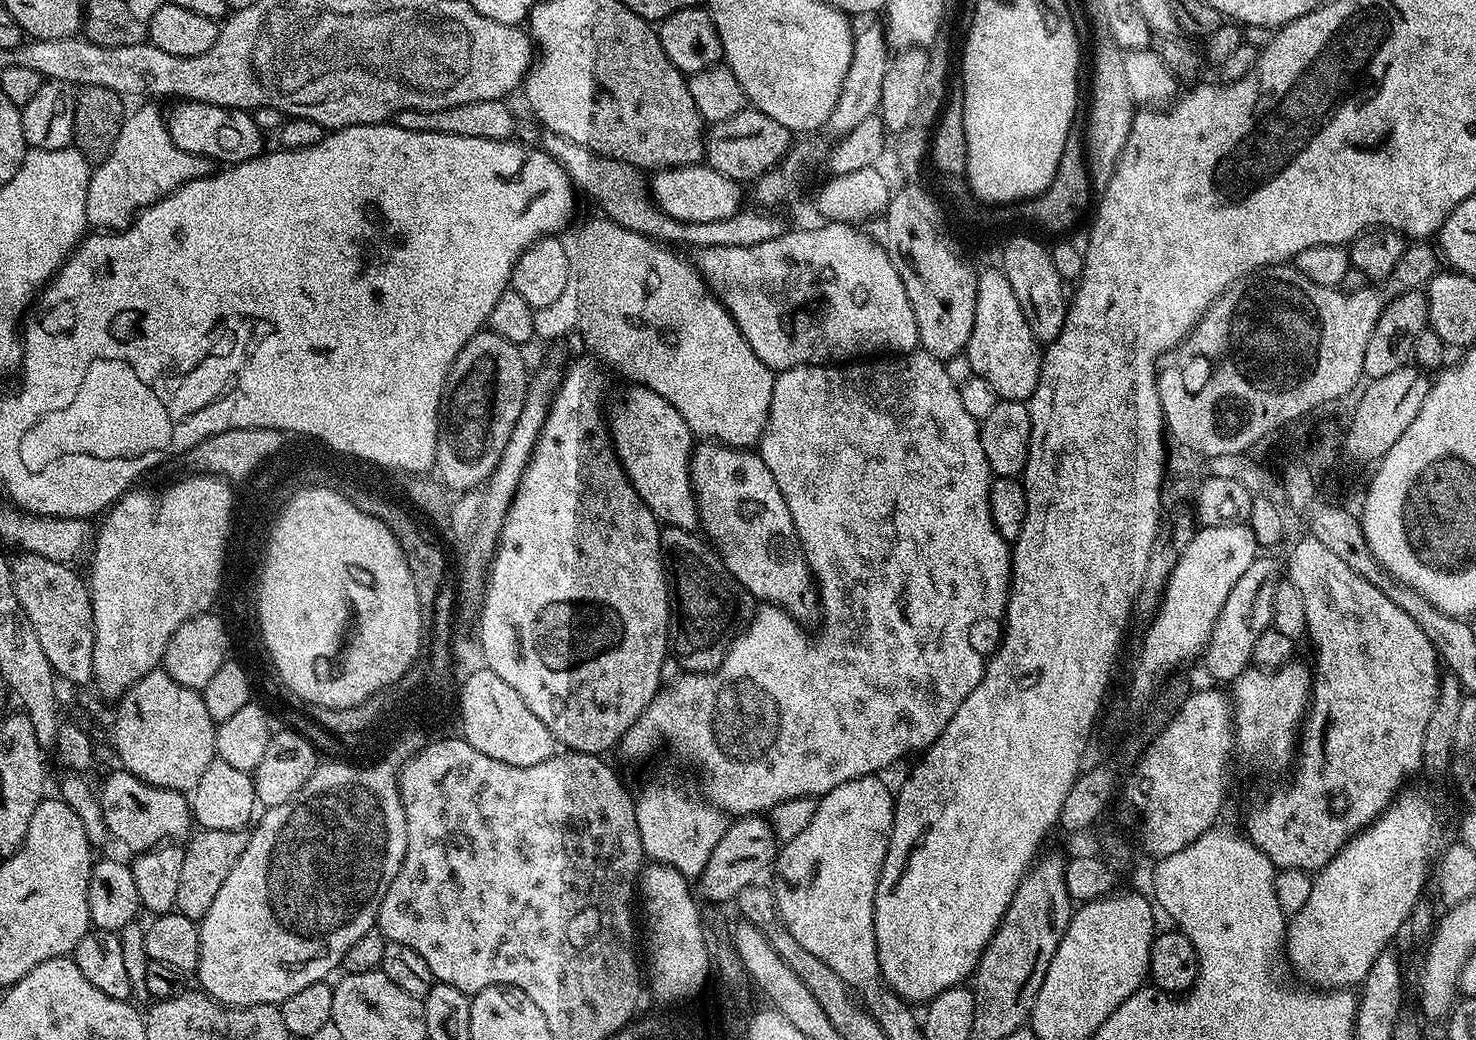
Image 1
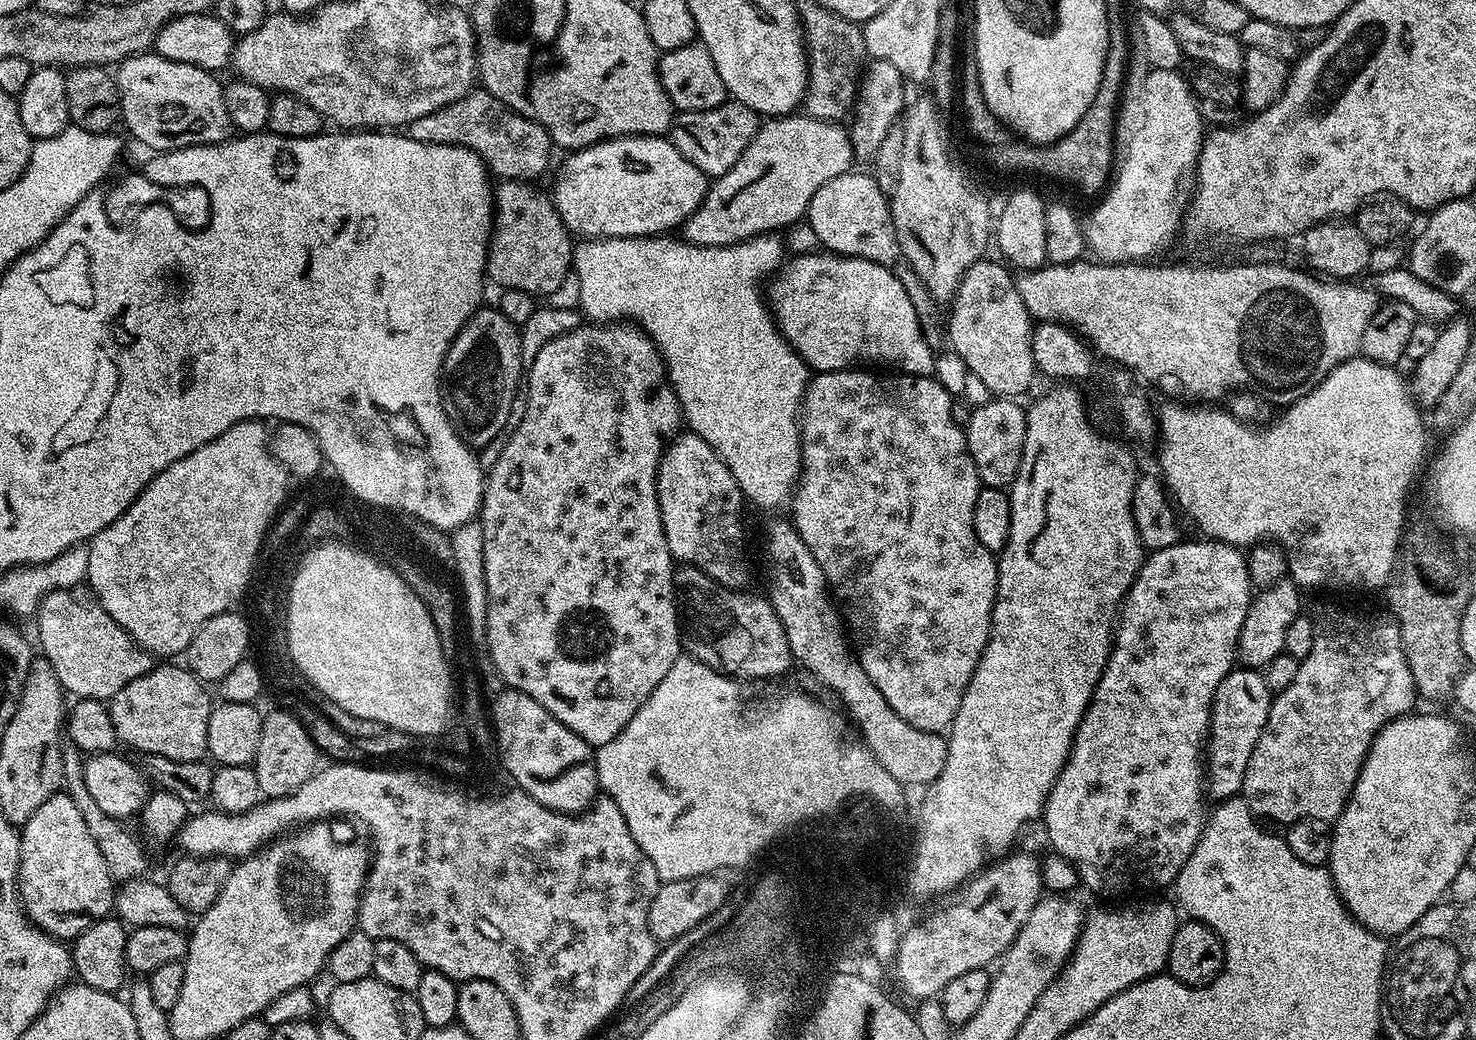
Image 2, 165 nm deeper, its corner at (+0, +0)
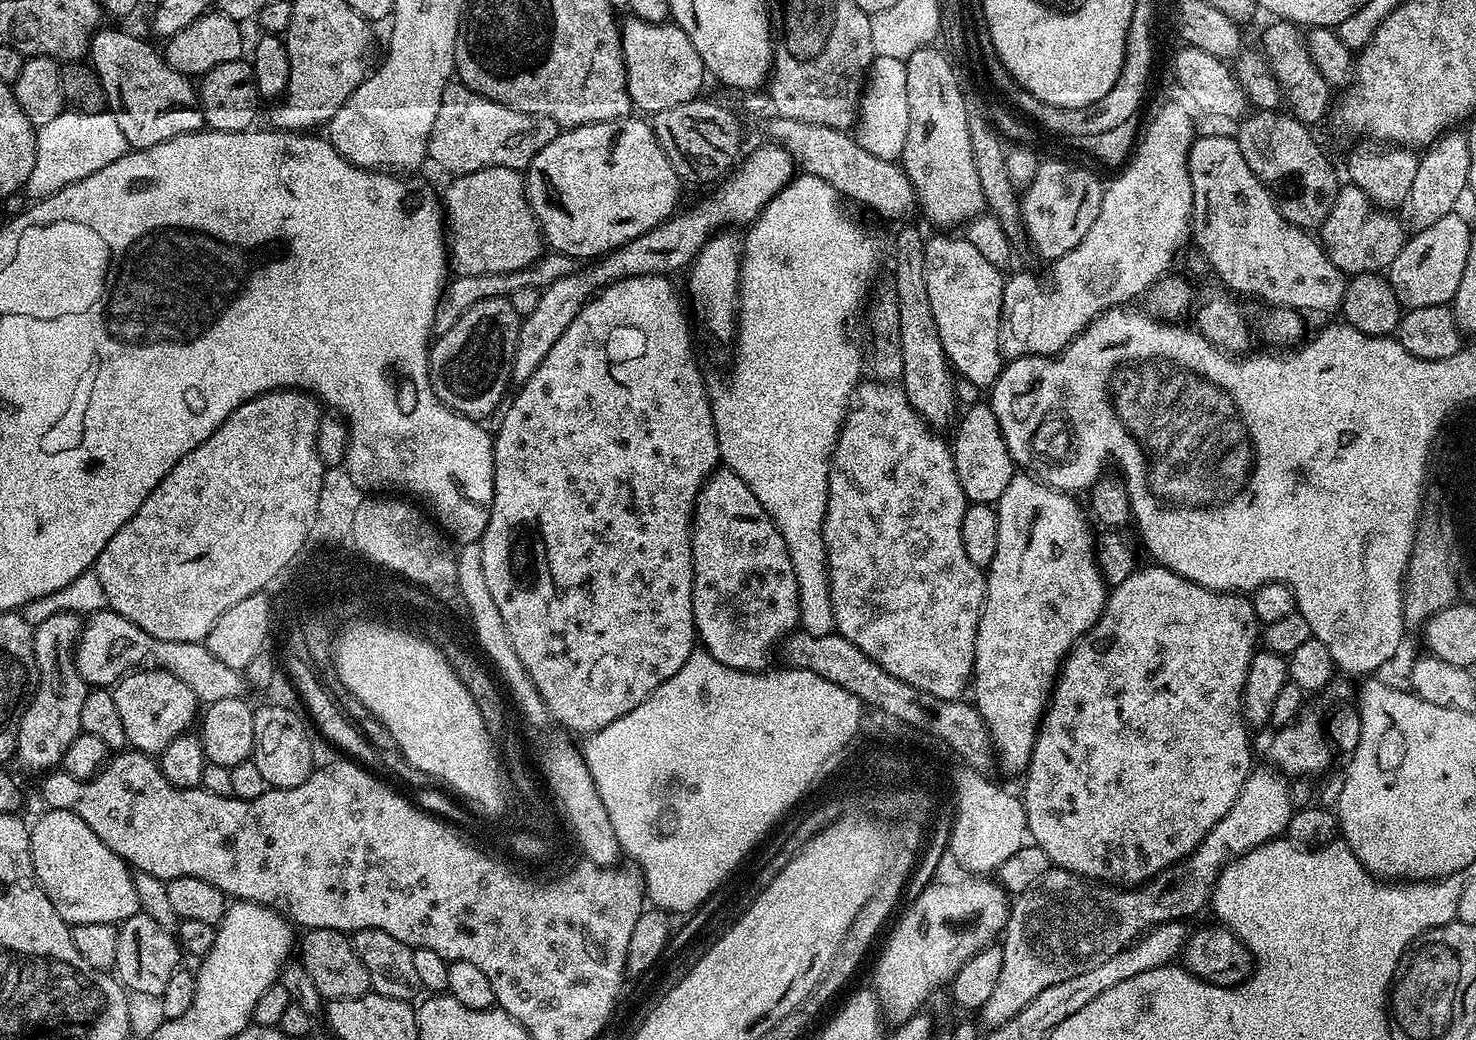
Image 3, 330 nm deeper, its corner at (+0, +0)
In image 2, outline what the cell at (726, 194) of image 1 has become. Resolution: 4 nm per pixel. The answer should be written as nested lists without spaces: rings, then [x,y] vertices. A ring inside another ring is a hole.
[[[618,136],[614,140],[603,140],[597,144],[592,144],[589,148],[578,148],[567,153],[564,165],[560,168],[560,173],[556,176],[556,181],[550,187],[552,204],[558,210],[562,222],[568,227],[569,232],[579,234],[584,238],[599,238],[600,240],[609,240],[610,238],[630,238],[631,236],[658,236],[661,234],[671,233],[671,228],[679,229],[685,220],[689,220],[694,214],[694,210],[700,208],[700,203],[708,192],[710,183],[709,177],[704,175],[694,162],[686,162],[682,154],[673,146],[671,139],[664,136]]]

